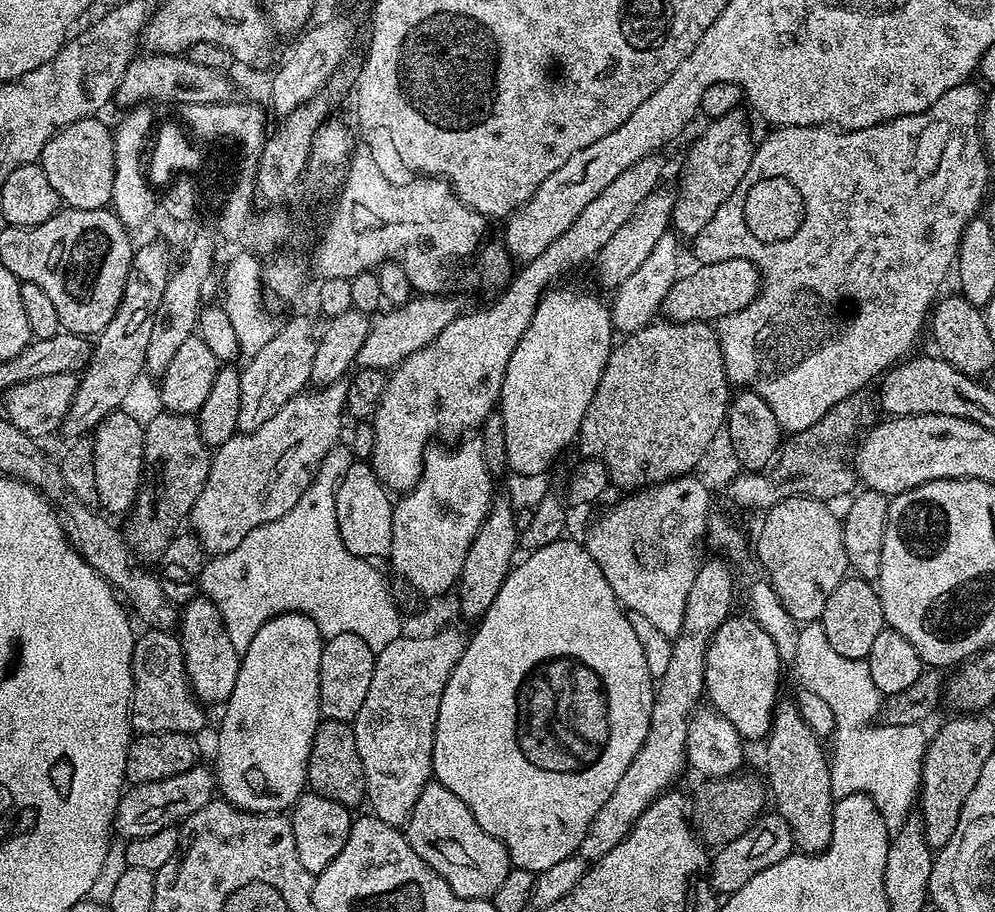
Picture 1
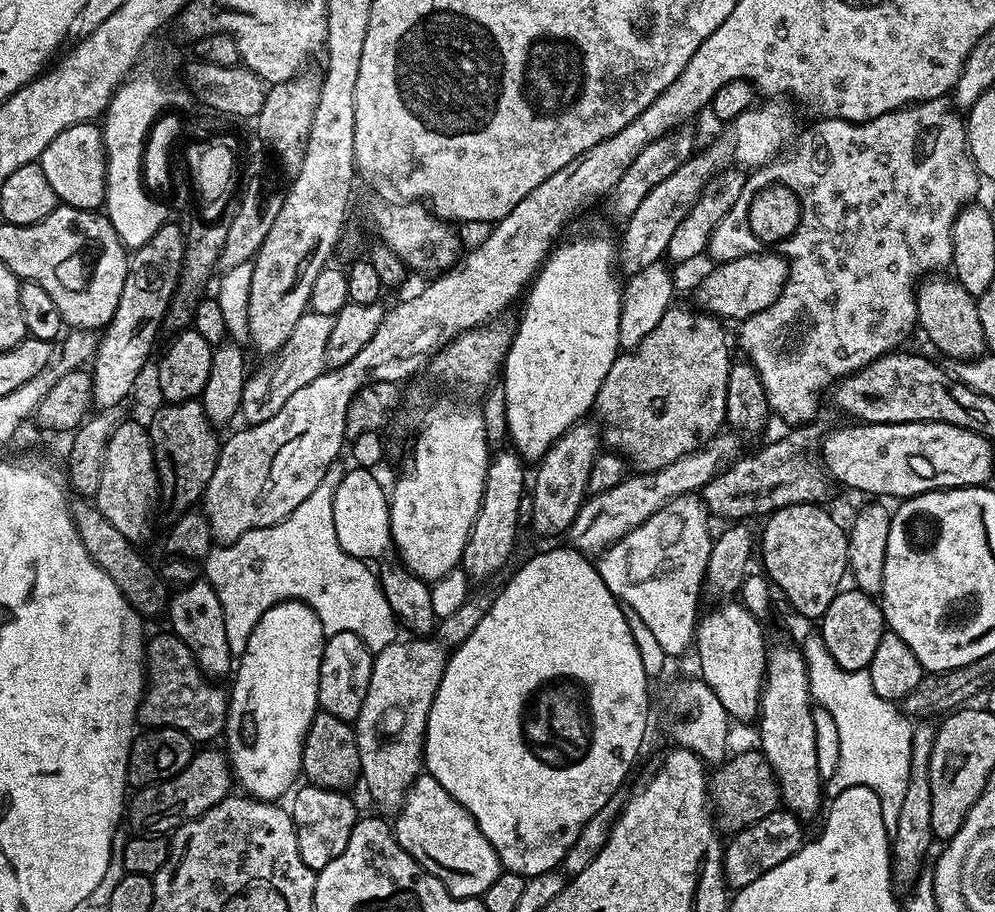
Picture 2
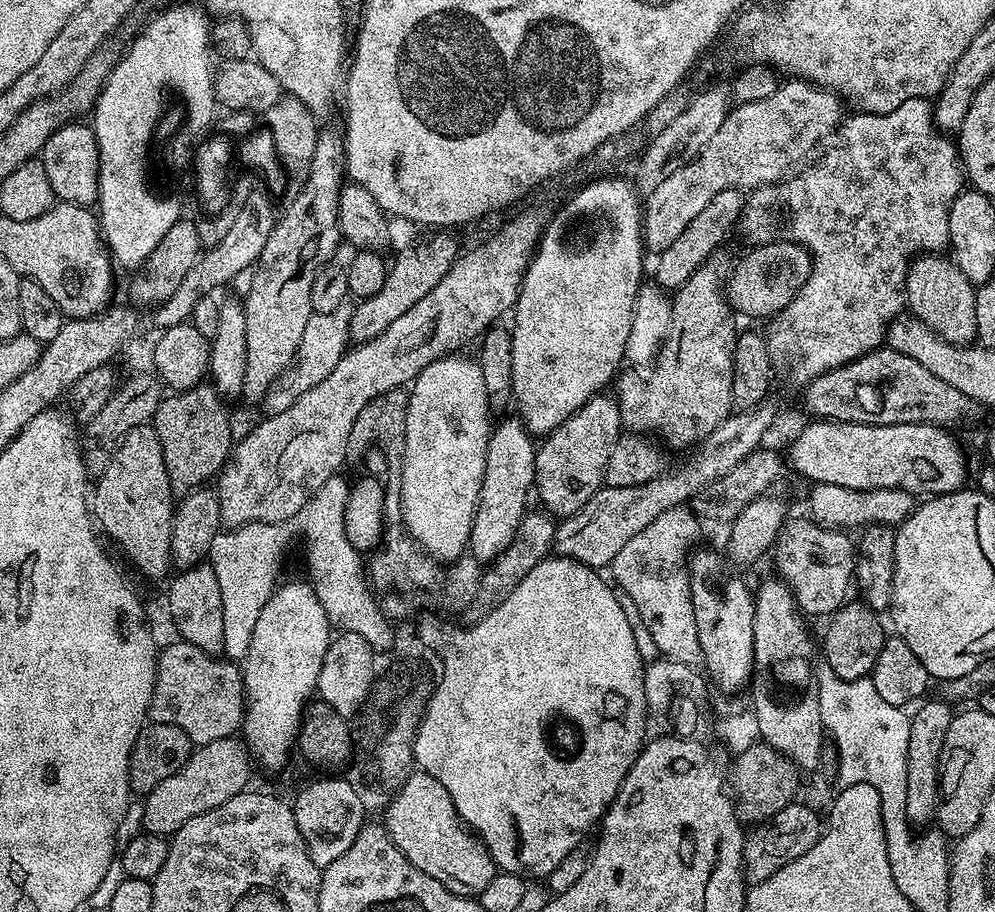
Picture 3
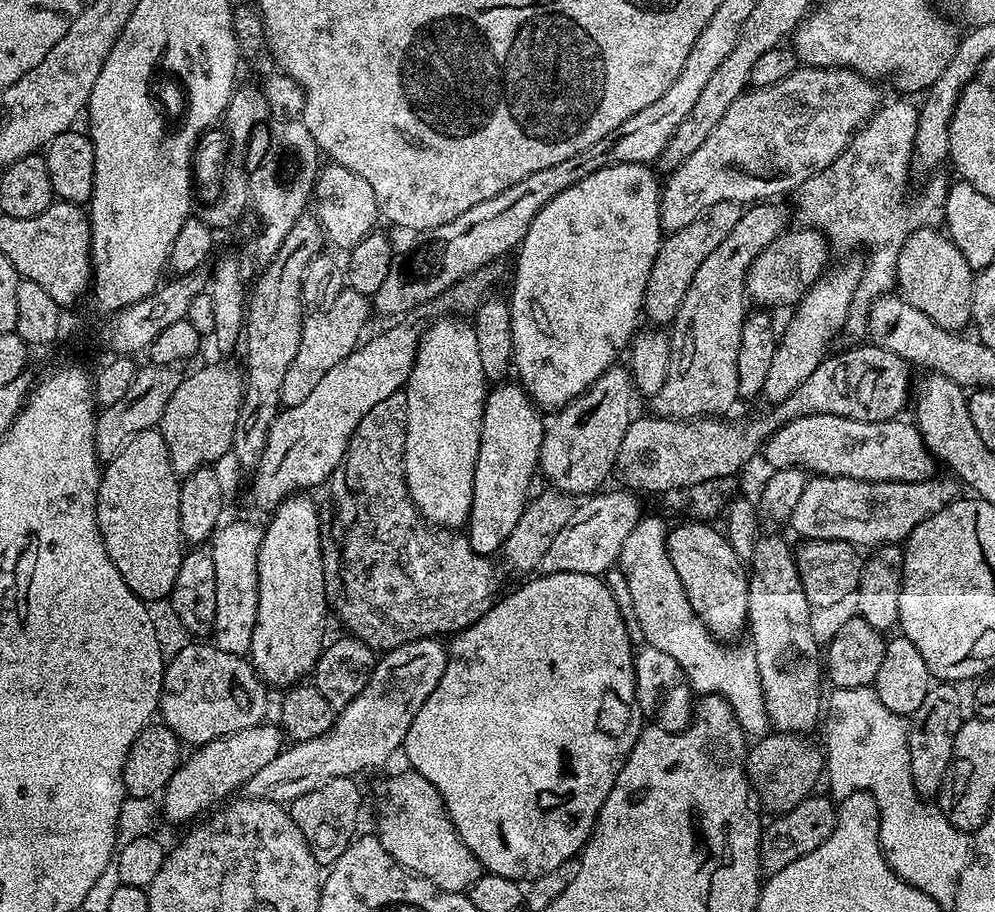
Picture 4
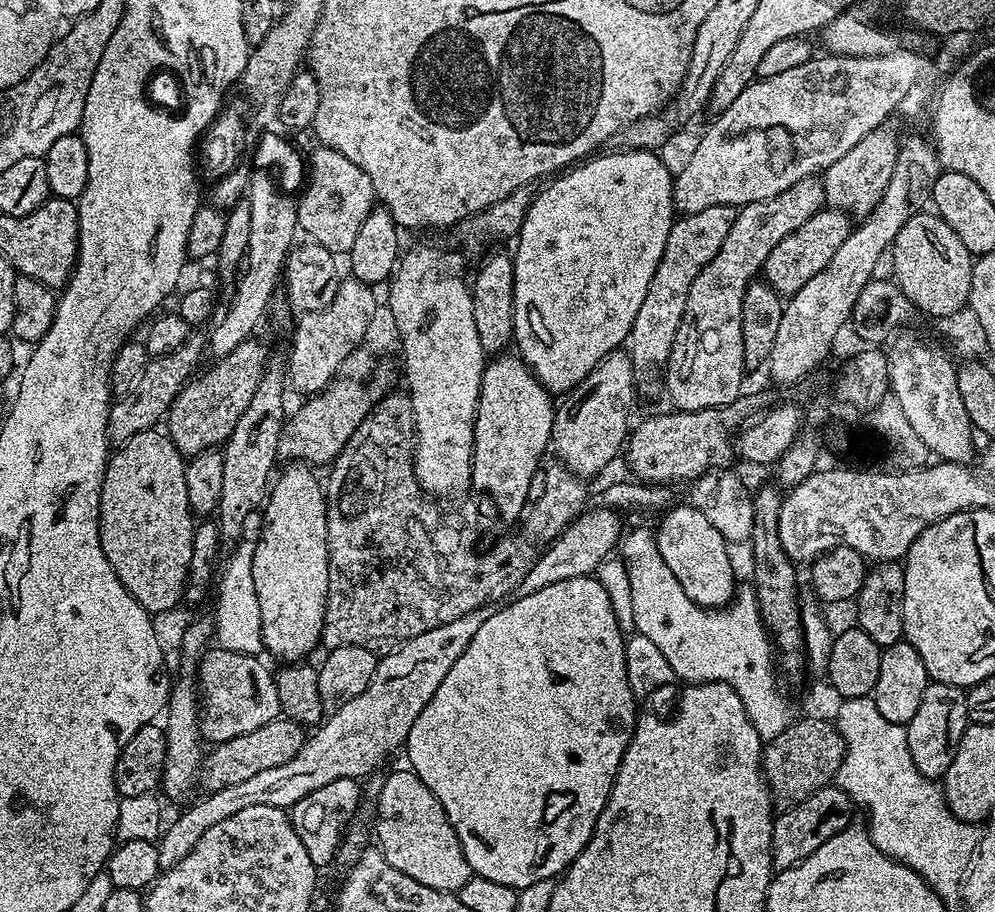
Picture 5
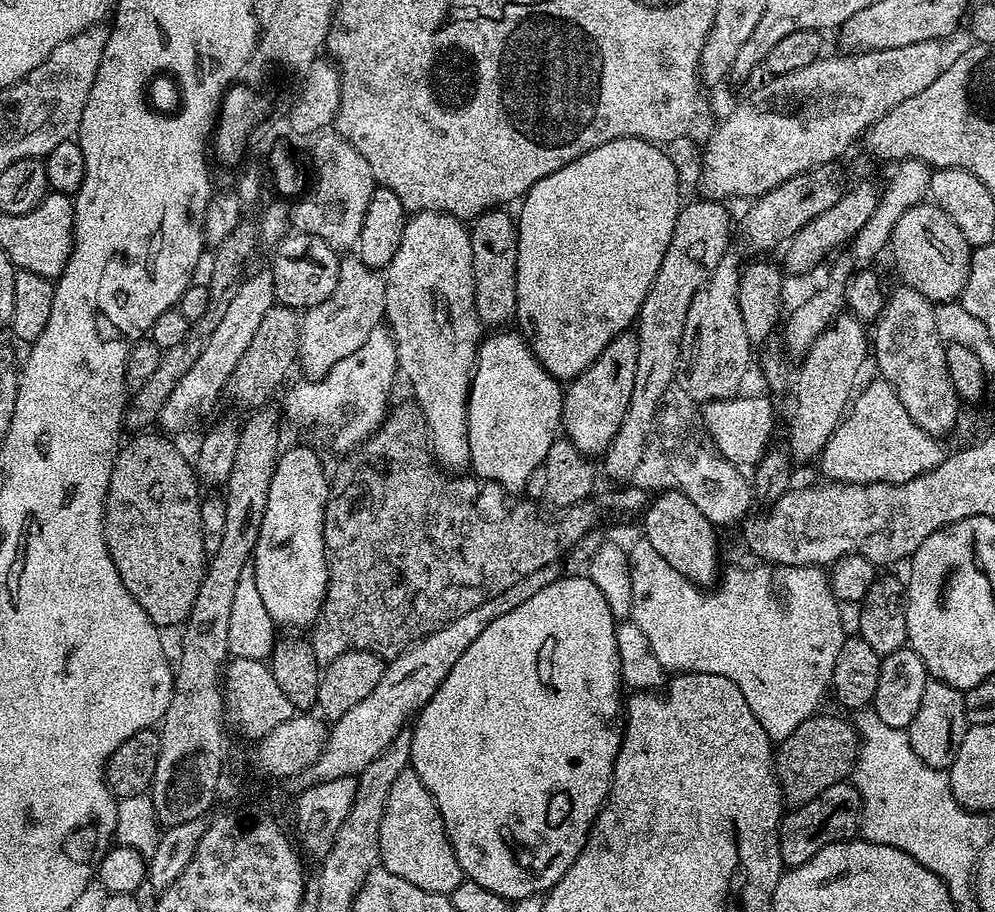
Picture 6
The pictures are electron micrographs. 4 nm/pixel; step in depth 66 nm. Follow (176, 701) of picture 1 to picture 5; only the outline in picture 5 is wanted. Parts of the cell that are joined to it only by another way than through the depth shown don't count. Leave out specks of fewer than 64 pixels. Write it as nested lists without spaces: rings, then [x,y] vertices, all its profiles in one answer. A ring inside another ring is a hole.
[[[219,646],[209,647],[200,659],[198,669],[198,704],[200,710],[200,731],[205,741],[213,745],[226,742],[230,738],[238,738],[242,734],[250,734],[266,722],[277,719],[281,715],[280,699],[276,689],[276,678],[273,669],[263,664],[260,656],[234,654]]]

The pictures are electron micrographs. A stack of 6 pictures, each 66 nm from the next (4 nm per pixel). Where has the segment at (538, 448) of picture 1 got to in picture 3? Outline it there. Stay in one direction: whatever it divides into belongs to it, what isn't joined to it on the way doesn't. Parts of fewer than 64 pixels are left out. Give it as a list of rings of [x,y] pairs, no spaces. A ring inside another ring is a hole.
[[[596,180],[585,188],[580,188],[556,213],[552,221],[543,225],[540,233],[540,242],[532,253],[532,260],[528,263],[528,269],[524,275],[524,281],[520,287],[520,293],[516,299],[514,317],[516,321],[510,324],[512,334],[512,357],[514,358],[514,382],[512,383],[512,399],[514,408],[517,408],[519,419],[533,437],[543,438],[557,428],[566,418],[570,418],[593,396],[603,393],[617,379],[621,371],[620,364],[625,363],[624,351],[626,350],[626,338],[630,335],[630,322],[634,314],[634,302],[636,295],[640,293],[644,276],[644,214],[642,200],[636,195],[635,189],[624,180]]]

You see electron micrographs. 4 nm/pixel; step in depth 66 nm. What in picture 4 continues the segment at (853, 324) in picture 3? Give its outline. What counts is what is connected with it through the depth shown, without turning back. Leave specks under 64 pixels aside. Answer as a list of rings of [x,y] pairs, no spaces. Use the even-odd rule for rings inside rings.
[[[896,100],[893,104],[885,103],[877,108],[876,113],[852,135],[852,141],[834,158],[826,170],[822,170],[822,184],[816,182],[816,204],[794,204],[794,214],[805,228],[814,228],[827,236],[829,249],[836,248],[842,254],[851,253],[855,244],[868,244],[868,258],[863,265],[860,285],[855,296],[855,307],[867,309],[879,296],[889,295],[896,288],[896,267],[898,254],[911,232],[925,226],[936,226],[944,218],[944,202],[948,193],[949,181],[943,180],[939,174],[933,175],[921,196],[912,196],[904,200],[904,183],[908,180],[908,168],[912,164],[912,143],[918,126],[918,108],[915,103],[907,104],[904,100]]]

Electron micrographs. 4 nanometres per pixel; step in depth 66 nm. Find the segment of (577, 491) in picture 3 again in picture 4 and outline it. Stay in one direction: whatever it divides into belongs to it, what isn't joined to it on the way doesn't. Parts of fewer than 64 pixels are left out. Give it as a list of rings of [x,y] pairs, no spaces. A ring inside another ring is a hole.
[[[620,367],[608,368],[587,391],[545,423],[539,471],[555,491],[584,498],[601,489],[606,478],[611,477],[620,444],[632,421],[630,400],[634,397],[631,373]]]

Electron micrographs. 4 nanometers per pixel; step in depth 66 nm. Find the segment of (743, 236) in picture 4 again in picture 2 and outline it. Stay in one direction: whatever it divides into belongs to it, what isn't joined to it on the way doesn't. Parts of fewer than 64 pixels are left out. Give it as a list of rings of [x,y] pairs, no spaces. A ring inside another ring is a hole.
[[[673,306],[662,314],[662,322],[642,342],[637,348],[621,351],[617,356],[614,366],[610,366],[610,374],[606,374],[606,379],[602,382],[602,390],[598,390],[598,398],[594,409],[595,415],[600,415],[598,419],[599,427],[602,429],[602,440],[611,451],[619,453],[637,473],[656,472],[663,467],[669,466],[683,455],[699,450],[704,444],[708,443],[713,436],[725,427],[726,421],[726,386],[728,385],[728,371],[732,369],[733,357],[728,357],[728,336],[724,333],[725,325],[717,317],[703,311],[692,308],[679,308]]]

